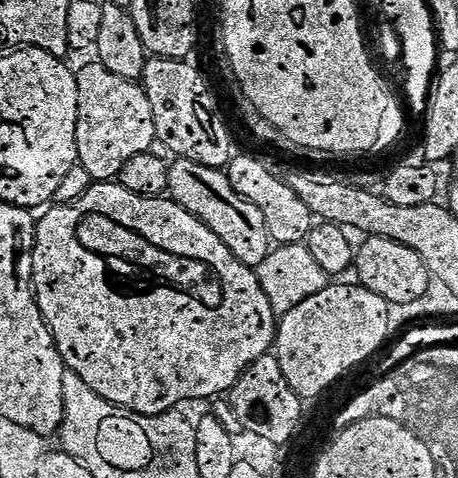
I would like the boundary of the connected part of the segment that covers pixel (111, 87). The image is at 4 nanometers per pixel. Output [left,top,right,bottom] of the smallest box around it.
[76,63,156,182]

